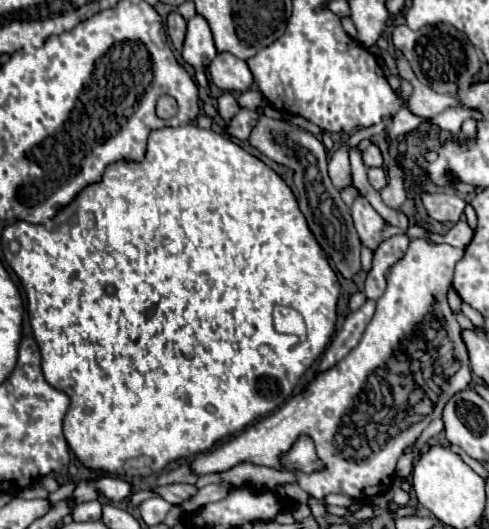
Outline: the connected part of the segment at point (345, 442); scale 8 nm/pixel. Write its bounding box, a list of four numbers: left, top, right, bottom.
[190,238,472,498]

